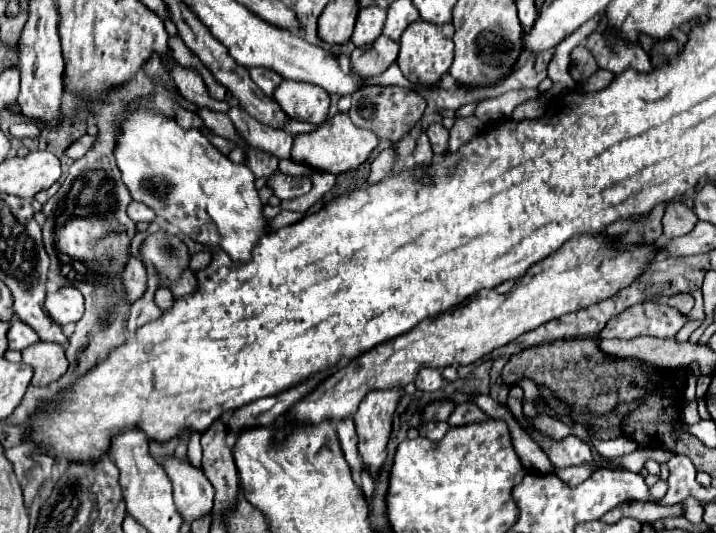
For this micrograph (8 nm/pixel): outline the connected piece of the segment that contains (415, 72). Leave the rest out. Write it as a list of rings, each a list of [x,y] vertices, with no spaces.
[[[416,21],[406,27],[400,39],[400,53],[398,53],[398,67],[404,77],[418,85],[436,85],[444,73],[448,73],[452,59],[454,59],[454,43],[452,43],[454,27],[448,25],[434,25],[426,21]]]

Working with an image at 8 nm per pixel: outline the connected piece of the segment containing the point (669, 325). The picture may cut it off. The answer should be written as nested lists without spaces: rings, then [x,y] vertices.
[[[660,301],[638,303],[624,309],[620,315],[608,319],[606,327],[600,331],[600,339],[634,339],[642,335],[668,339],[684,327],[688,319],[670,305]]]

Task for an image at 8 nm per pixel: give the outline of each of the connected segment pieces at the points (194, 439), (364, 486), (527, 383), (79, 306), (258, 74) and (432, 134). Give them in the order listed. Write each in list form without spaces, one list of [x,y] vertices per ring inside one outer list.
[[[190,433],[188,441],[188,461],[194,467],[202,467],[202,447],[200,447],[200,433]]]
[[[363,467],[361,476],[361,490],[366,499],[370,499],[374,492],[374,480],[368,470]]]
[[[524,378],[519,382],[519,386],[523,389],[524,396],[535,404],[537,398],[541,396],[539,386],[531,379]]]
[[[62,287],[46,297],[46,311],[58,325],[76,323],[84,315],[84,299],[74,287]]]
[[[252,67],[250,69],[250,77],[252,81],[266,93],[266,95],[272,95],[274,89],[280,85],[280,75],[276,75],[274,71],[268,71],[264,67]]]
[[[432,123],[428,129],[426,129],[428,137],[430,137],[430,143],[432,143],[432,151],[436,155],[444,155],[448,151],[448,131],[444,129],[442,123]]]

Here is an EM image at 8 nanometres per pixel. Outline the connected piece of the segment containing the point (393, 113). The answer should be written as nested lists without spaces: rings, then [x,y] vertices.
[[[390,85],[390,87],[360,87],[360,91],[352,93],[352,107],[348,111],[348,117],[354,125],[368,129],[376,133],[380,139],[388,139],[396,143],[402,139],[424,115],[426,101],[418,91]]]

